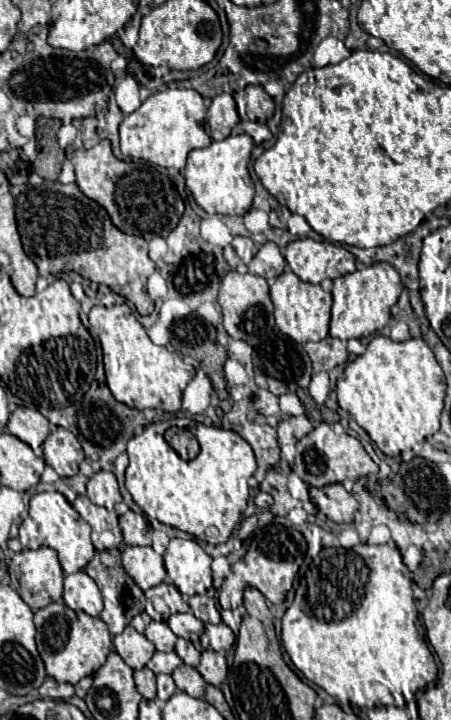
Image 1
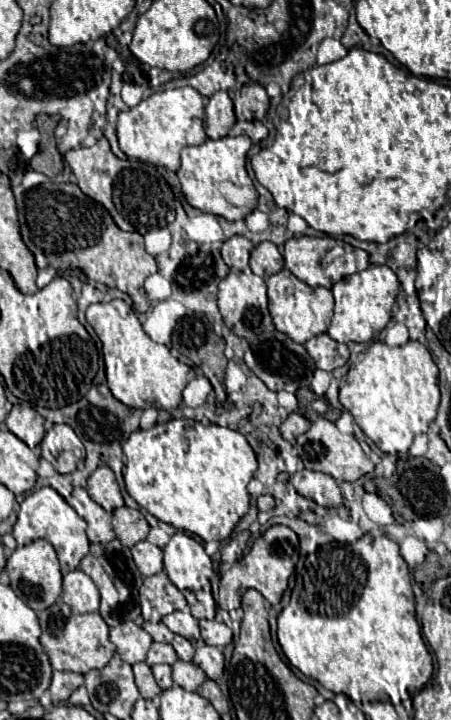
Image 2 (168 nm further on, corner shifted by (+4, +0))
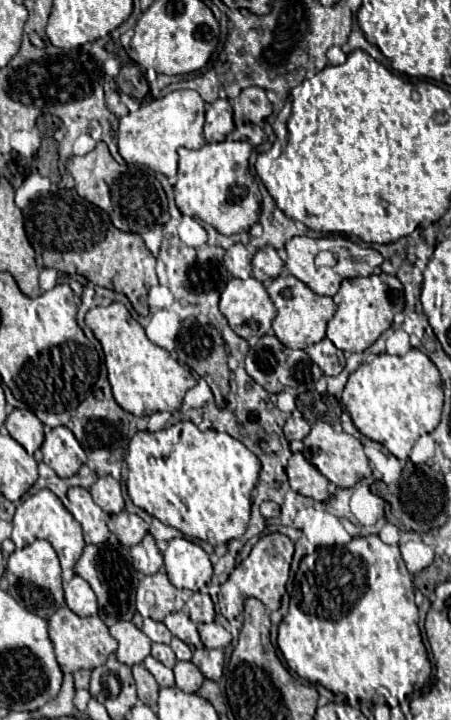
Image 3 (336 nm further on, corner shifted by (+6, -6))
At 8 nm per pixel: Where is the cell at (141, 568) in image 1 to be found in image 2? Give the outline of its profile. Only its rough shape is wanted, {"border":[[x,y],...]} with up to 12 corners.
{"border":[[140,541],[132,557],[144,577],[164,569],[162,549]]}

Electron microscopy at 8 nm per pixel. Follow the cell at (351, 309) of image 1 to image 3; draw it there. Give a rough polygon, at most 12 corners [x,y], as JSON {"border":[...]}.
{"border":[[398,277],[346,279],[326,337],[368,349],[404,309]]}

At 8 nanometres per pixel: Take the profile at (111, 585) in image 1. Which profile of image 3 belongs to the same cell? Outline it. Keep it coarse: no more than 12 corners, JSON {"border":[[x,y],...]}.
{"border":[[116,537],[86,545],[74,571],[110,627],[136,613],[138,571]]}

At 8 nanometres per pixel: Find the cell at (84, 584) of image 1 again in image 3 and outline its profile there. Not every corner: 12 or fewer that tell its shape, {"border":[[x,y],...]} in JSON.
{"border":[[82,577],[64,583],[66,605],[76,615],[98,613],[96,595]]}

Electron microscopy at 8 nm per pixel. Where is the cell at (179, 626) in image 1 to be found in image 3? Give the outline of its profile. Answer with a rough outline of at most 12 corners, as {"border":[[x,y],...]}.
{"border":[[186,611],[170,613],[164,625],[192,649],[200,647],[196,623]]}

